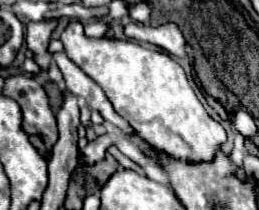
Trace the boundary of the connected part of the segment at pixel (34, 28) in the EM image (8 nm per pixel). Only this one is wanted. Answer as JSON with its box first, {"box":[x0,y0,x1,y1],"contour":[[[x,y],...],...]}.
{"box":[27,19,55,71],"contour":[[[55,19],[51,21],[39,21],[39,23],[29,23],[27,25],[27,47],[33,51],[33,59],[39,65],[41,71],[49,71],[51,67],[51,53],[49,53],[49,41],[51,41],[51,31],[55,29]]]}

